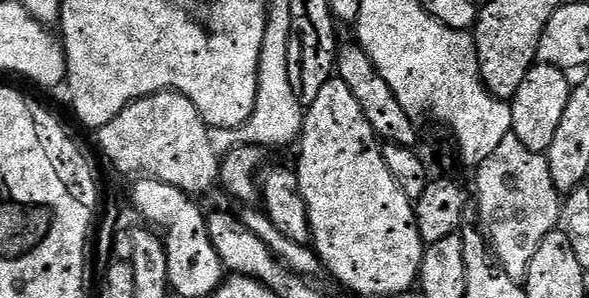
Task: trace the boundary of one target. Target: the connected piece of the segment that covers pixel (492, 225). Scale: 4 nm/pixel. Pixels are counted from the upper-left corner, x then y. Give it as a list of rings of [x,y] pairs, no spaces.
[[[511,133],[496,145],[495,149],[482,163],[477,164],[478,171],[478,215],[482,218],[481,230],[492,248],[498,264],[516,281],[525,280],[529,263],[541,241],[555,230],[560,223],[560,192],[554,187],[550,177],[549,165],[537,150],[518,140]]]

